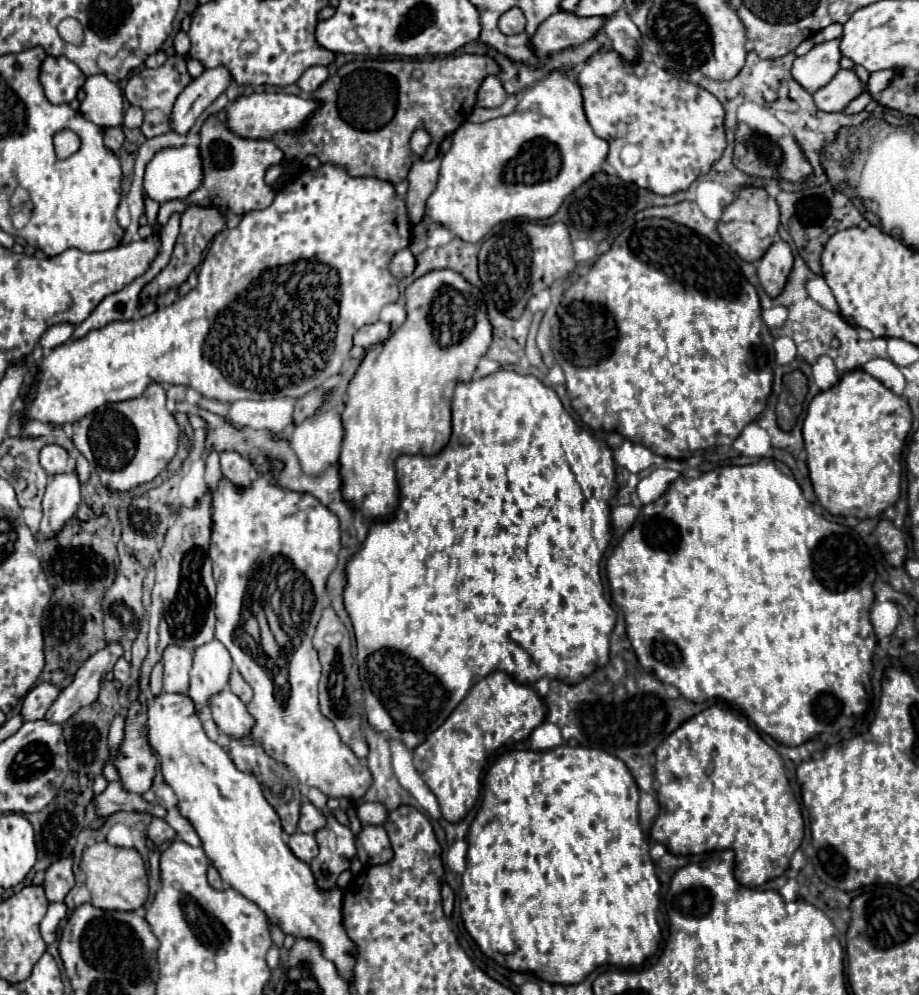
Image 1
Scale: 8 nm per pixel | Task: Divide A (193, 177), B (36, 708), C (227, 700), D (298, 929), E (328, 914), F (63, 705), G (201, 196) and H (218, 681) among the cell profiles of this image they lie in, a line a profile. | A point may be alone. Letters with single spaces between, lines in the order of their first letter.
A
B
C
D E
F
G
H

